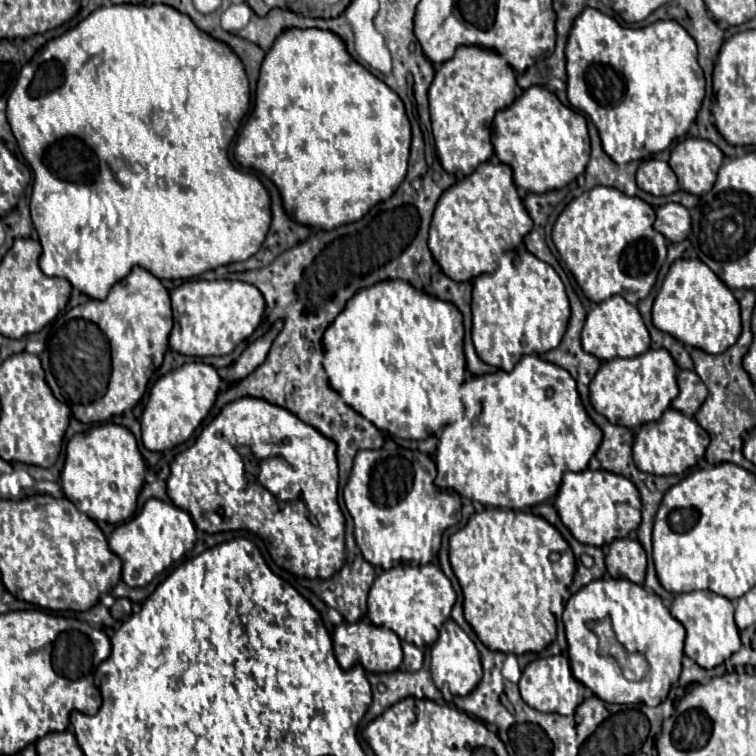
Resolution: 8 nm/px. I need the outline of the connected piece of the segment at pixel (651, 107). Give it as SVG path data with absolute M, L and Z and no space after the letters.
M584 8L580 12L580 16L574 20L572 28L570 28L570 34L568 34L568 44L566 44L566 72L568 72L568 80L566 80L566 86L568 86L568 102L580 110L580 112L586 112L594 126L598 128L600 132L600 138L602 138L602 146L604 146L604 152L616 162L616 164L628 164L632 160L644 160L656 152L662 152L666 150L668 146L672 146L676 140L684 138L690 124L696 120L696 114L700 110L700 104L704 100L704 92L706 92L706 82L704 82L704 72L698 64L698 50L696 50L696 42L694 38L676 22L676 20L658 20L646 28L626 28L626 26L620 26L614 18L602 14L600 10L596 8Z

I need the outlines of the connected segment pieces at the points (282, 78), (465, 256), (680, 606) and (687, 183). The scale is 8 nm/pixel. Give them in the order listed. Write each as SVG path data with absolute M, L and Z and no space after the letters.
M292 28L282 32L266 52L256 86L254 110L238 134L234 158L240 166L254 168L276 184L284 210L294 222L334 230L360 220L374 204L388 200L396 192L406 176L408 150L410 122L396 92L354 62L334 32Z
M484 162L440 196L430 224L428 246L448 278L454 282L468 282L480 274L494 272L500 256L508 250L521 248L530 230L532 220L518 196L512 168L498 162Z
M714 592L680 594L674 598L670 614L686 628L684 654L692 658L698 666L710 670L740 650L738 626L734 622L734 606L724 596L718 596Z
M684 138L672 150L668 164L678 176L680 188L698 196L712 190L722 160L724 154L712 142L702 138Z

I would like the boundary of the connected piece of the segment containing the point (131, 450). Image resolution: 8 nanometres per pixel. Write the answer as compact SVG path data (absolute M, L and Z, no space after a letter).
M98 424L88 432L76 434L66 446L66 462L60 476L64 496L92 520L110 524L126 522L134 510L144 486L146 464L140 456L134 434L116 424Z

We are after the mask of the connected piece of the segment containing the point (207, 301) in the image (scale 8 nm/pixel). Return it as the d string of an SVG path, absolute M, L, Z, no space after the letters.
M188 280L170 293L170 299L174 310L170 348L198 358L232 354L240 342L254 334L266 310L266 300L254 284L232 280Z

